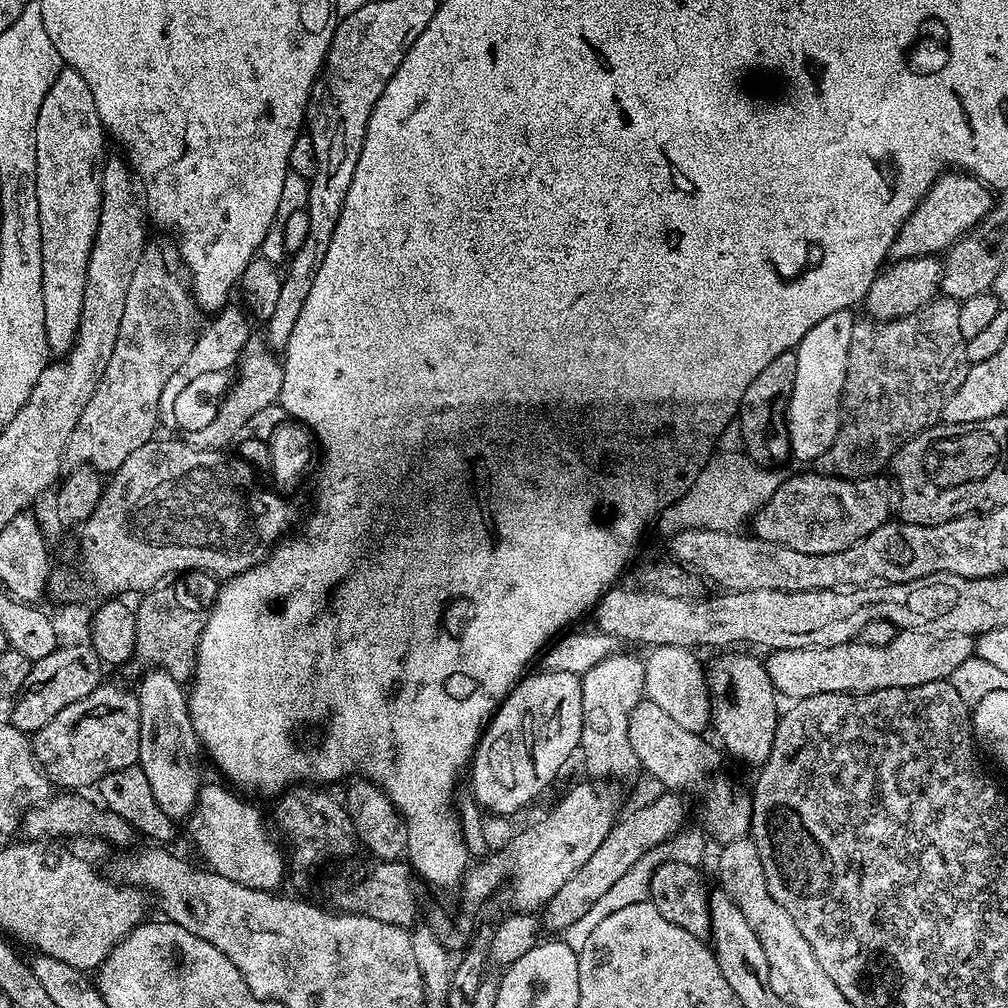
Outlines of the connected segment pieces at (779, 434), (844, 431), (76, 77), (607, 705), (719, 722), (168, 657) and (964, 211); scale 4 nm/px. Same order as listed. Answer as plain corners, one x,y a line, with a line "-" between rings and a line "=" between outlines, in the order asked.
795,351
783,352
746,386
738,413
740,433
744,439
743,451
755,465
780,466
784,459
792,456
788,433
788,403
794,390
796,373
=
941,295
939,298
931,300
926,306
914,310
914,314
906,314
893,320
864,318
854,326
854,338
850,338
850,362
846,366
846,386
840,399
840,429
830,450
826,450
826,454
822,454
814,461
815,471
821,472
824,476
837,476
843,480
862,480
875,477
876,471
883,464
885,467
906,441
914,438
919,432
924,432
927,428
933,428
935,424
941,423
944,407
950,394
954,394
954,390
958,390
958,386
962,386
970,367
966,358
966,340
962,338
962,330
958,327
959,313
960,301
953,300
951,296
=
67,66
61,67
58,78
54,78
54,86
46,90
46,98
42,98
42,110
38,110
38,126
36,127
36,185
38,186
38,226
42,230
42,310
46,312
46,342
49,353
53,357
62,358
76,341
78,322
82,314
82,294
86,290
86,266
90,258
90,250
94,246
94,238
98,230
100,203
102,202
102,174
104,173
104,140
106,133
104,123
98,118
98,110
94,106
94,94
90,94
90,86
86,86
86,78
=
621,650
610,654
610,658
602,658
602,662
598,662
598,666
590,666
590,670
586,670
586,674
580,677
582,682
582,734
580,735
580,747
578,749
579,755
584,755
584,768
589,772
589,777
592,778
612,778
608,776
632,776
638,772
640,763
634,754
634,749
630,746
630,718
628,717
634,710
634,706
638,706
640,700
645,699
644,691
644,663
645,661
639,656
636,657
634,653
=
728,650
712,665
707,665
706,677
711,700
711,727
716,728
715,739
736,760
759,766
770,758
776,733
776,700
778,693
772,687
765,661
747,656
744,650
=
157,586
154,588
149,588
147,592
143,593
143,595
139,597
140,605
137,603
134,608
134,611
136,613
136,649
134,652
137,657
141,656
141,658
145,660
145,665
162,668
168,671
176,680
184,682
187,681
189,677
191,677
194,671
194,667
196,665
196,647
200,644
200,634
204,629
204,622
206,619
206,608
205,605
200,605
199,598
196,597
190,589
168,587
169,586
=
959,170
945,171
920,199
919,206
910,214
910,218
906,218
898,238
892,244
891,255
896,260
905,260
911,256
947,253
960,237
976,227
976,223
992,209
993,203
993,193
983,181

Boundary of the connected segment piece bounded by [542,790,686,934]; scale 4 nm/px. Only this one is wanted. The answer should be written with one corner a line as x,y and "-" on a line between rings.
664,790
661,793
657,800
652,800
633,812
625,811
613,824
610,834
606,834
602,846
598,846
598,850
590,854
590,859
566,881
562,890
558,890
558,894
554,894
554,898
550,898
543,906
542,924
547,931
548,928
552,931
549,933
564,933
568,926
589,912
590,906
594,905
622,874
626,874
642,854
646,854
660,843
666,843
685,827
684,800
680,797
683,795
672,790

